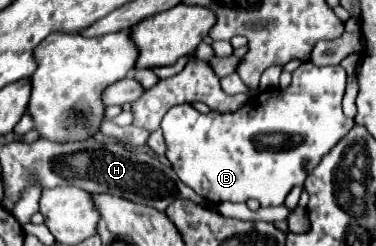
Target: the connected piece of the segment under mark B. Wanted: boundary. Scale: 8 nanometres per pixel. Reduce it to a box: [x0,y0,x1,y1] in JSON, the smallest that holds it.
[162,63,354,207]

